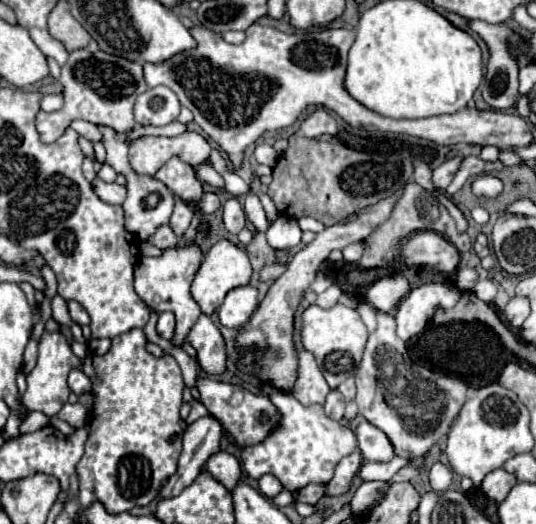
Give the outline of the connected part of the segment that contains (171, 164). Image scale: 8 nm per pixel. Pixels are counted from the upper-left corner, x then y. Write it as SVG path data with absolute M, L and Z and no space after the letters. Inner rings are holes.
M171 158L167 164L159 168L159 172L155 174L155 180L161 180L183 200L189 200L193 204L193 210L197 212L197 202L201 198L203 188L201 188L201 182L195 178L193 166L181 162L179 158Z

